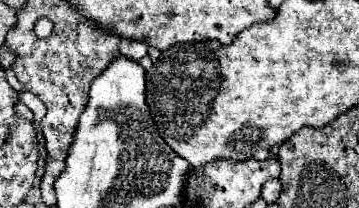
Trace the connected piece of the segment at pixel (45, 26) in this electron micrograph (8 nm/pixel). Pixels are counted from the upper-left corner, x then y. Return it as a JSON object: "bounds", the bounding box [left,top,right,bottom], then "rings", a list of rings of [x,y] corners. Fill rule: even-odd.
{"bounds":[34,18,53,39],"rings":[[[41,18],[35,24],[34,30],[39,39],[47,38],[53,30],[53,23],[47,18]]]}

